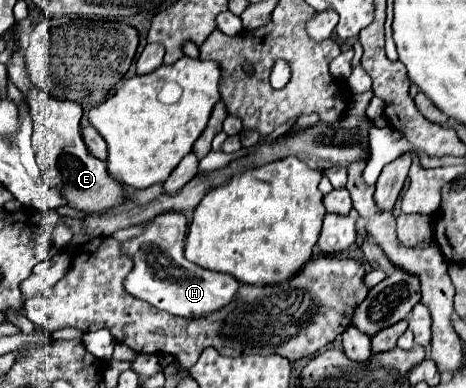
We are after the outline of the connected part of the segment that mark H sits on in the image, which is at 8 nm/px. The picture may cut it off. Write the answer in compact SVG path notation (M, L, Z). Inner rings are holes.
M166 212L150 220L144 234L138 238L124 242L124 254L132 256L134 268L124 280L124 288L128 294L148 300L152 306L166 310L176 316L186 318L198 318L208 316L212 312L222 310L226 304L230 304L238 290L240 282L222 272L204 272L204 268L192 264L184 256L184 236L186 236L186 218L180 212Z

